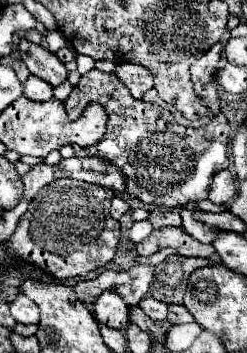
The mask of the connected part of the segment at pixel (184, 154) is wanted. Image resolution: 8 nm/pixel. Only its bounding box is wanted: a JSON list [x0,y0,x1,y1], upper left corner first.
[64,68,230,208]

